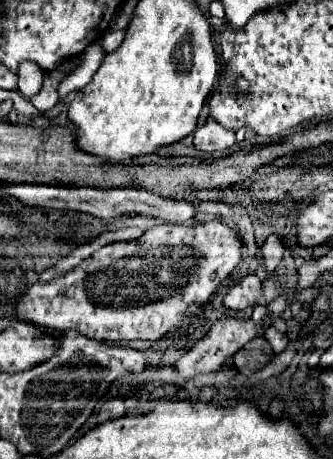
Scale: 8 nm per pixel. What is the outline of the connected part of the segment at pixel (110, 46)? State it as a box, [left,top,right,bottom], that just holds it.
[101,30,125,52]

